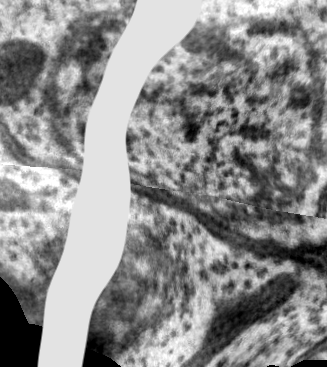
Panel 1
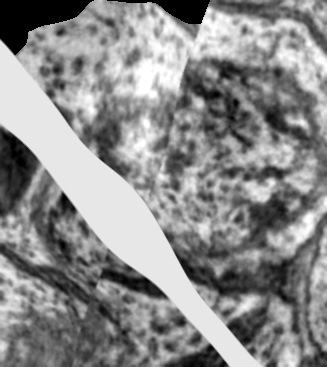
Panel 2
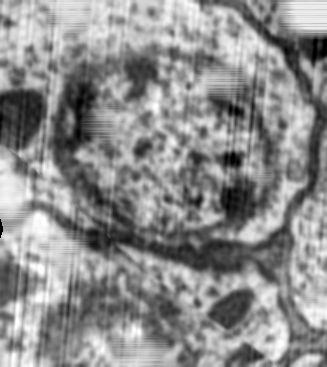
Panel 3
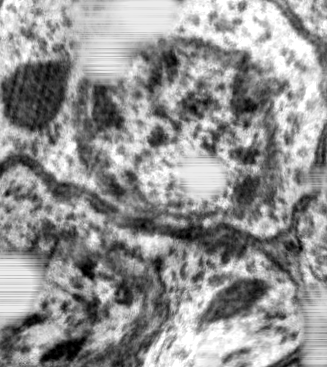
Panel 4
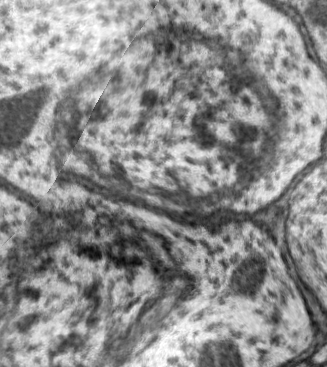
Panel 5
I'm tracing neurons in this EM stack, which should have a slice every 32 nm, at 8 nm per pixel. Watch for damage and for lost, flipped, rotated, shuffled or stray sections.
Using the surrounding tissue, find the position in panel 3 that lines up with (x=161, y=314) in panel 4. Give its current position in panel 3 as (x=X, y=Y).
(x=198, y=349)

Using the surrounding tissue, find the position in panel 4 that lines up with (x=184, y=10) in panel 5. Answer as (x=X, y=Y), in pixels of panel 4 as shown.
(x=194, y=24)

